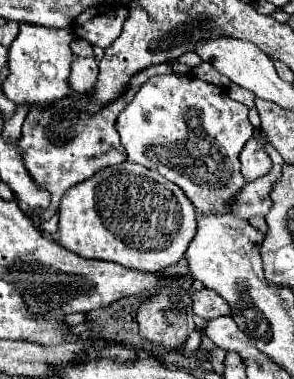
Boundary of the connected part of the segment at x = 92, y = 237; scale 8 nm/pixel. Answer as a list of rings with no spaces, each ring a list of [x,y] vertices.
[[[121,162],[69,188],[59,204],[59,242],[81,258],[107,260],[141,272],[161,272],[177,264],[195,236],[191,200],[149,168]]]

